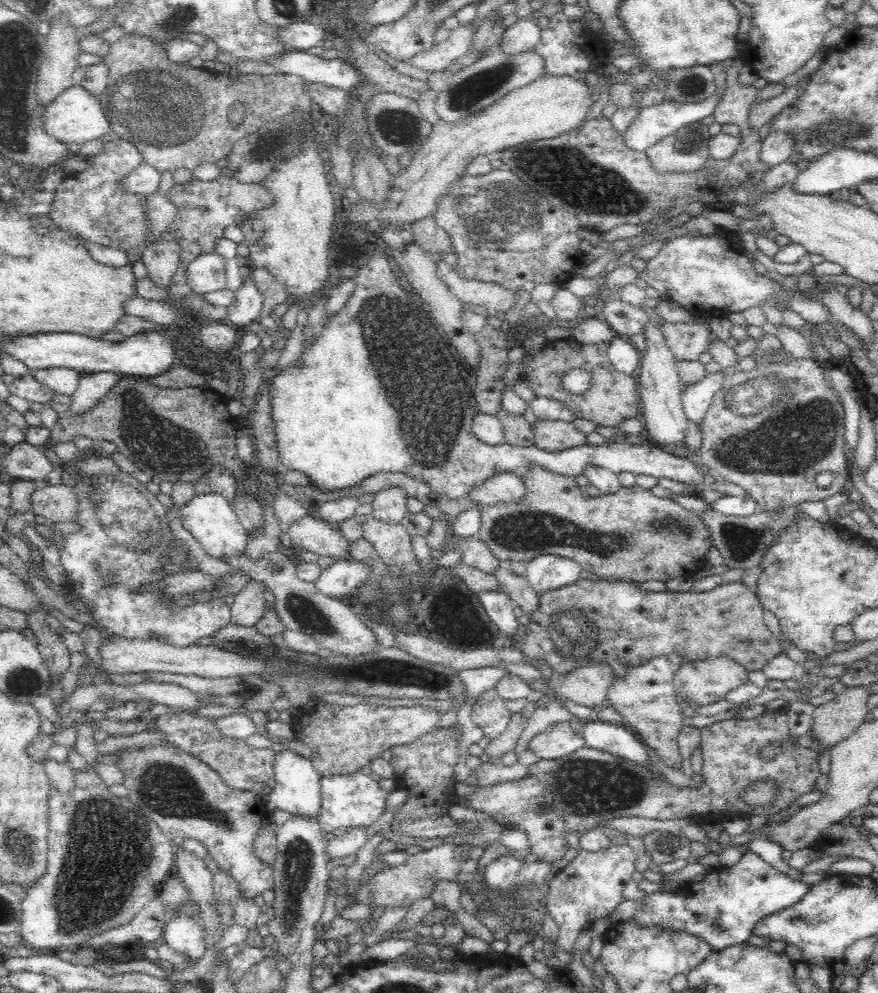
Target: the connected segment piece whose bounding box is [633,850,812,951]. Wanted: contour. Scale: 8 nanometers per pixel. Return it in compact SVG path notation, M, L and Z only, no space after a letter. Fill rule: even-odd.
M751 850L744 852L734 864L707 872L698 882L684 886L682 892L654 891L642 901L633 920L642 926L661 924L668 930L683 930L705 940L719 951L734 944L746 942L753 934L756 922L798 902L812 885L794 879L772 867Z

